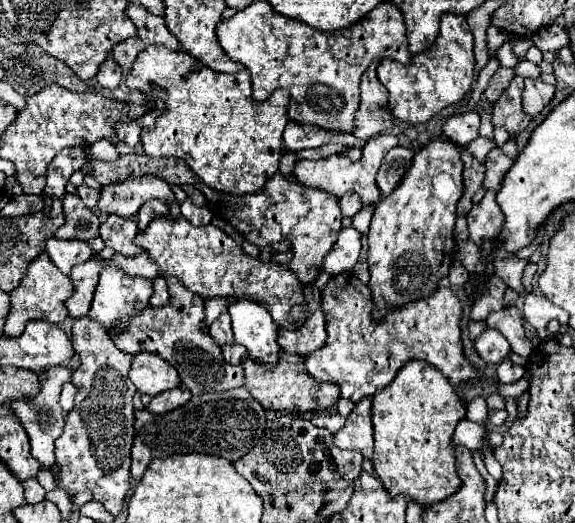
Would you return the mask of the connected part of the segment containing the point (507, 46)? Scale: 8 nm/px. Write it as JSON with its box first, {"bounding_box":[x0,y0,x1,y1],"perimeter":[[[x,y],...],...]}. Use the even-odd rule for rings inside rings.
{"bounding_box":[495,36,519,68],"perimeter":[[[509,36],[509,40],[495,54],[495,58],[497,58],[497,62],[499,62],[501,68],[513,68],[519,62],[519,58],[511,50],[511,40],[513,40],[513,36]]]}

